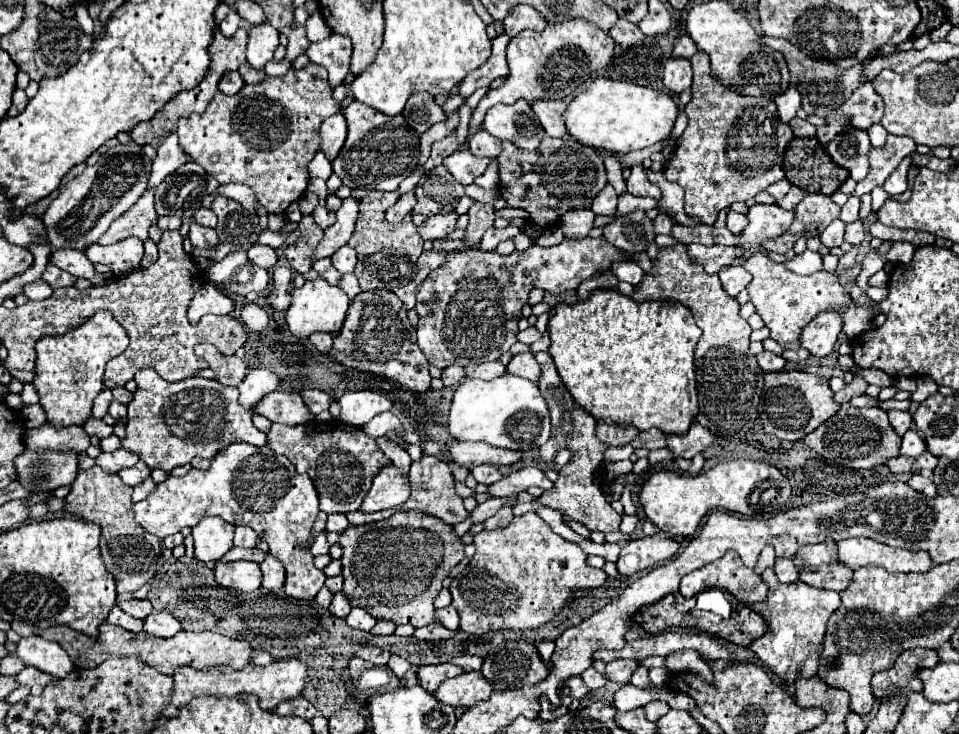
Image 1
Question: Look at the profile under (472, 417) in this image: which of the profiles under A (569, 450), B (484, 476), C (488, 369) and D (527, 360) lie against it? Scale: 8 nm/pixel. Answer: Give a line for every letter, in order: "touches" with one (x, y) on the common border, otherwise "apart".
A: touches (548, 414)
B: apart
C: touches (485, 379)
D: touches (521, 377)

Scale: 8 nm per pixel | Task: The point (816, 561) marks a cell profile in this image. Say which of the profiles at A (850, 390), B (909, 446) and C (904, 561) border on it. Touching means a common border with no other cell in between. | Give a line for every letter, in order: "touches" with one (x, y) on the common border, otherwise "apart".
A: apart
B: apart
C: touches (839, 559)

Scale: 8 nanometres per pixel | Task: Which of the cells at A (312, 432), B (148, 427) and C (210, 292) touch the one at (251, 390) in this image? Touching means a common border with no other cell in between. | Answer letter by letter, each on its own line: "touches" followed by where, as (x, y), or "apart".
A: apart
B: touches (240, 403)
C: apart

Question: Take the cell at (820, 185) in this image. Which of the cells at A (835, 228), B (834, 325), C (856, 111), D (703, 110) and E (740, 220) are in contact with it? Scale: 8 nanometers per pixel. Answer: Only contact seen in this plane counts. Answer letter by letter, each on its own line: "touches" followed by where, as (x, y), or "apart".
A: apart
B: apart
C: touches (819, 141)
D: touches (783, 158)
E: apart

